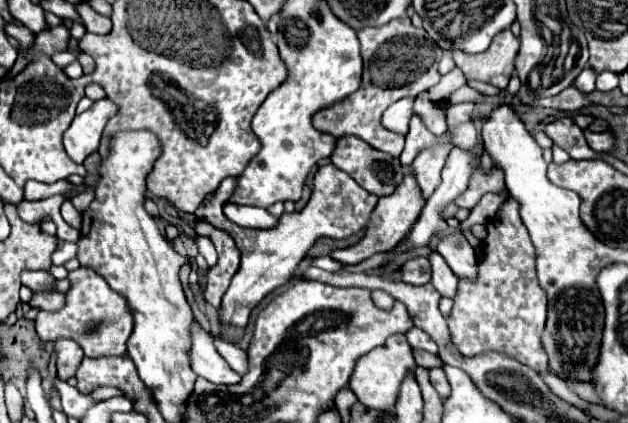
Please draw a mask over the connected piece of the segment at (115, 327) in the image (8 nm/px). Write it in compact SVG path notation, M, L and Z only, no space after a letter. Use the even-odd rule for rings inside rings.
M81 266L69 272L67 278L71 286L65 292L65 306L57 312L39 312L35 318L39 338L75 340L89 358L127 354L127 340L133 332L133 316L129 314L129 306L125 306L125 298L111 290L109 284L93 268Z

